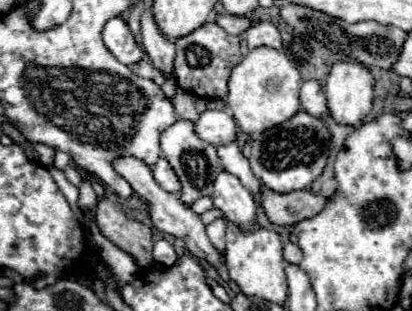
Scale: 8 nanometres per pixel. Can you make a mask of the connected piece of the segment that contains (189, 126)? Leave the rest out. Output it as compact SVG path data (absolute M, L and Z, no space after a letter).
M177 121L161 135L161 155L171 163L171 167L177 173L177 179L181 183L179 189L179 201L187 207L193 205L201 197L209 197L213 191L213 181L219 173L219 157L213 145L201 141L193 133L193 121Z

